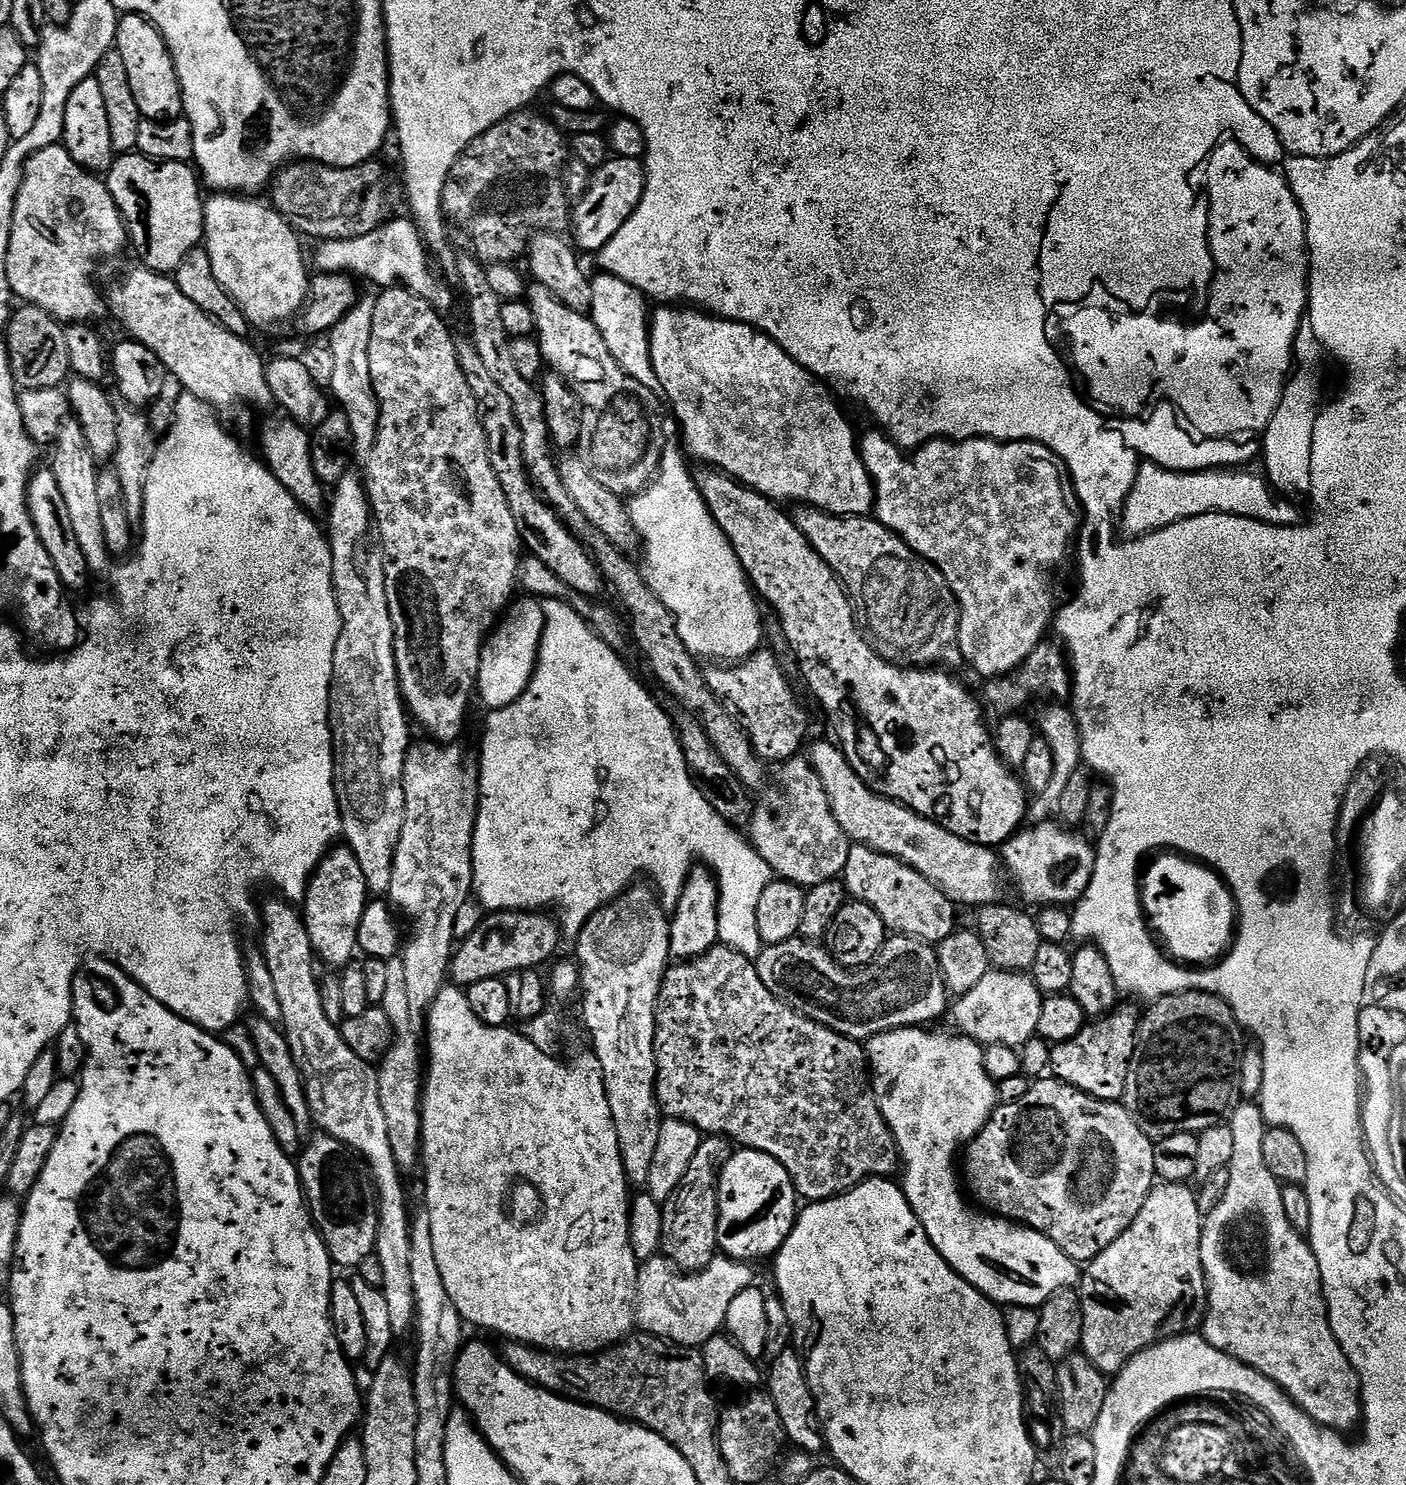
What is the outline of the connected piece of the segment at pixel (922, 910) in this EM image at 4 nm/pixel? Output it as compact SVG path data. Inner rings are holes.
M853 843L848 850L842 879L849 897L874 906L882 922L893 933L917 936L936 946L951 932L957 931L956 903L933 880L928 880L921 872L894 856L875 852L867 844Z

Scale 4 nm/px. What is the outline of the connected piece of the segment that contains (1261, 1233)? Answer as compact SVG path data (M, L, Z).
M1253 1105L1253 1108L1244 1109L1233 1121L1230 1122L1230 1127L1234 1130L1234 1158L1229 1162L1228 1169L1228 1179L1223 1181L1222 1191L1219 1193L1220 1201L1217 1202L1216 1205L1213 1206L1212 1209L1207 1209L1206 1215L1203 1217L1201 1226L1200 1226L1200 1257L1202 1258L1202 1270L1204 1271L1204 1277L1206 1278L1206 1282L1208 1283L1208 1310L1204 1313L1202 1317L1202 1324L1204 1323L1204 1329L1202 1329L1202 1335L1204 1339L1210 1342L1210 1346L1214 1346L1218 1350L1222 1350L1223 1352L1228 1352L1232 1355L1232 1357L1236 1360L1241 1360L1243 1364L1246 1366L1250 1366L1254 1370L1258 1370L1267 1380L1272 1380L1276 1385L1278 1385L1283 1392L1288 1395L1288 1397L1294 1401L1300 1407L1300 1409L1308 1415L1314 1422L1318 1422L1323 1426L1323 1428L1333 1428L1335 1432L1341 1434L1348 1434L1348 1431L1351 1430L1352 1427L1359 1425L1362 1420L1362 1401L1360 1398L1360 1379L1358 1378L1358 1374L1354 1370L1354 1366L1350 1362L1350 1358L1346 1358L1346 1354L1342 1350L1342 1346L1338 1342L1338 1338L1334 1338L1334 1330L1330 1326L1330 1322L1328 1321L1328 1304L1324 1301L1324 1283L1322 1282L1322 1274L1318 1270L1318 1258L1314 1258L1314 1254L1312 1253L1312 1246L1308 1243L1307 1239L1301 1234L1298 1229L1295 1229L1294 1226L1291 1225L1290 1219L1286 1216L1285 1207L1282 1204L1282 1184L1281 1181L1276 1180L1274 1178L1274 1174L1270 1174L1270 1166L1266 1166L1266 1158L1262 1158L1262 1138L1264 1137L1264 1133L1267 1132L1268 1125L1265 1122L1264 1115L1261 1112L1260 1105Z

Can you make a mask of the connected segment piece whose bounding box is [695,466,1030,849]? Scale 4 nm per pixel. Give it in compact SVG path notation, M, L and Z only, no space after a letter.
M711 467L701 469L695 473L698 490L732 543L732 551L739 557L759 599L768 600L780 615L784 636L800 663L800 672L817 702L828 711L828 724L852 769L871 781L873 792L903 804L927 820L935 820L966 842L995 849L1021 831L1030 807L1030 793L1023 779L997 752L981 701L972 697L962 681L940 672L944 670L939 667L901 666L881 655L858 623L844 583L796 528L795 519L789 513L787 516L779 503L748 485Z

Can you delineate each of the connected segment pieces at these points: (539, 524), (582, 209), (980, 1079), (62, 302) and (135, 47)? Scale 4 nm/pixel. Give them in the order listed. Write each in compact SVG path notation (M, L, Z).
M457 339L456 353L462 366L462 374L466 374L466 382L480 407L491 465L494 466L494 474L498 474L498 482L502 486L502 494L506 494L506 502L510 502L514 522L518 522L523 547L527 551L529 548L528 552L545 563L571 591L591 598L599 597L599 592L606 588L606 581L592 553L537 491L528 475L526 458L522 454L522 430L518 426L518 418L514 418L514 406L510 406L509 396L494 383L494 377L482 363L478 350L474 350L471 339Z
M625 156L609 158L602 167L592 173L592 181L584 196L575 201L570 212L570 224L576 227L576 240L574 244L581 253L592 252L598 254L626 226L630 214L642 202L644 187L648 182L648 173L643 159L635 160Z
M924 1026L894 1028L871 1036L866 1041L868 1062L873 1075L872 1089L894 1134L896 1148L900 1151L902 1172L904 1168L904 1197L910 1202L918 1222L922 1222L938 1254L942 1254L944 1261L963 1280L970 1282L997 1306L1014 1304L1039 1310L1047 1300L1054 1298L1054 1294L1075 1289L1079 1285L1081 1265L1071 1260L1057 1244L1050 1242L1050 1238L1046 1238L1038 1230L1026 1228L1023 1224L1005 1220L995 1214L985 1214L971 1203L964 1204L965 1193L958 1179L957 1165L955 1168L946 1157L936 1156L936 1152L959 1153L968 1141L980 1133L998 1107L998 1084L986 1070L984 1048L978 1041L951 1031L928 1031L932 1030Z
M55 144L46 150L38 150L38 154L34 154L34 158L30 158L30 162L26 162L22 190L18 194L18 202L14 206L14 226L10 234L10 250L6 254L6 278L10 278L12 294L17 301L34 308L46 310L46 314L50 314L53 318L61 322L100 322L96 320L102 319L106 314L109 315L110 308L106 303L105 293L104 296L100 293L100 288L96 285L96 280L92 275L96 272L96 264L110 259L111 256L118 255L123 250L124 244L126 248L128 243L128 229L125 225L124 217L117 210L116 203L110 194L107 183L99 175L93 174L80 166L70 156L65 147Z
M124 14L119 18L121 20L116 28L114 51L122 54L130 77L130 90L134 94L134 102L138 102L141 117L154 122L181 119L184 115L184 91L180 89L178 70L174 66L174 58L166 46L164 35L144 16Z

